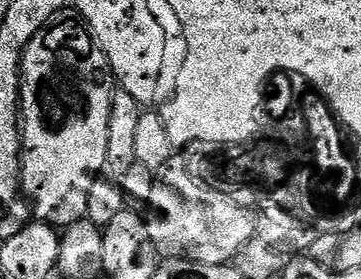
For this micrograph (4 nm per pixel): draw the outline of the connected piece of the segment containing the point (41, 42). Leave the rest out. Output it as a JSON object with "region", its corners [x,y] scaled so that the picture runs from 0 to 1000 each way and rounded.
{"region":[[[141,79],[130,86],[89,151],[78,151],[78,179],[66,179],[61,211],[61,688],[69,713],[80,717],[94,771],[114,799],[147,803],[169,824],[213,789],[241,785],[244,774],[244,695],[255,695],[263,645],[285,627],[299,566],[299,423],[310,423],[310,351],[321,326],[316,258],[305,247],[305,226],[291,194],[260,151],[258,129],[224,82],[161,86]]]}

